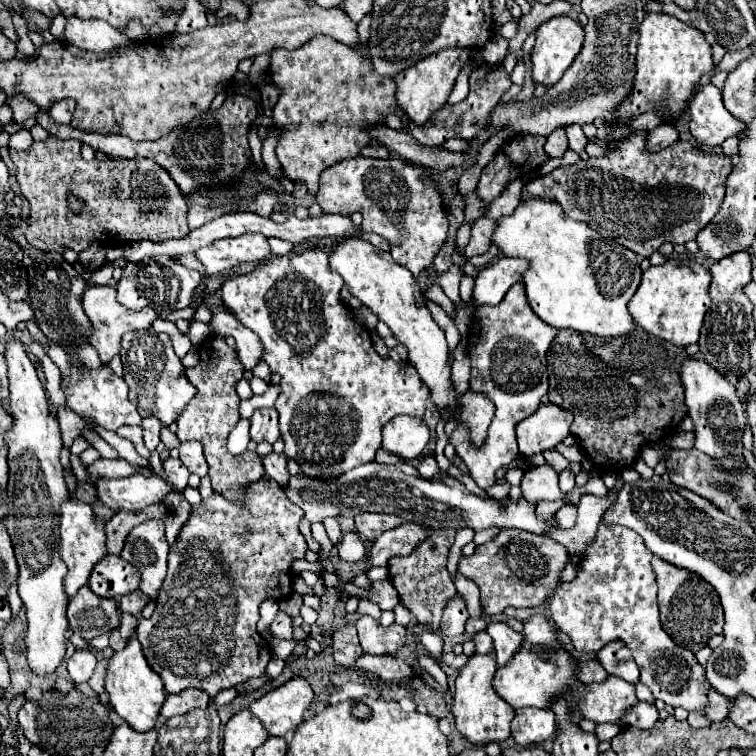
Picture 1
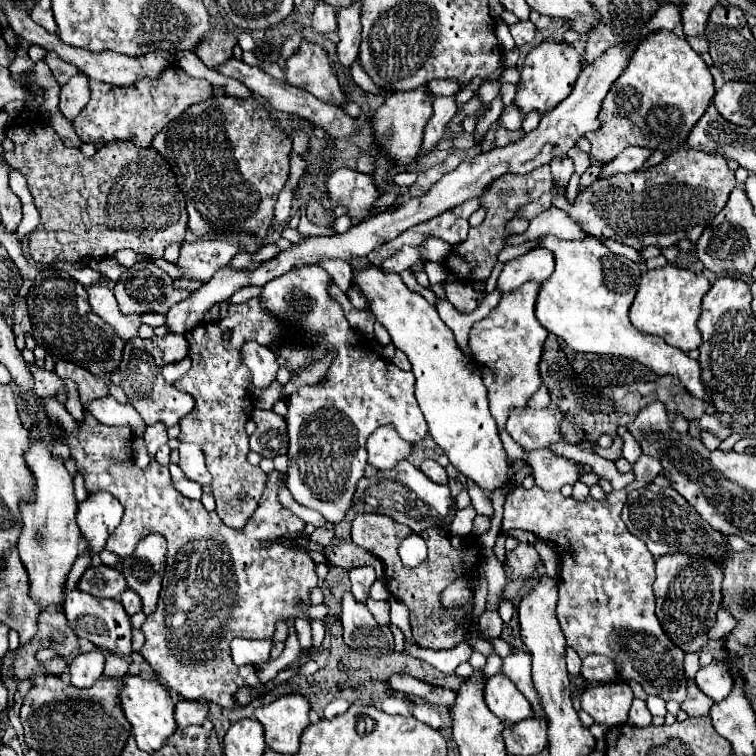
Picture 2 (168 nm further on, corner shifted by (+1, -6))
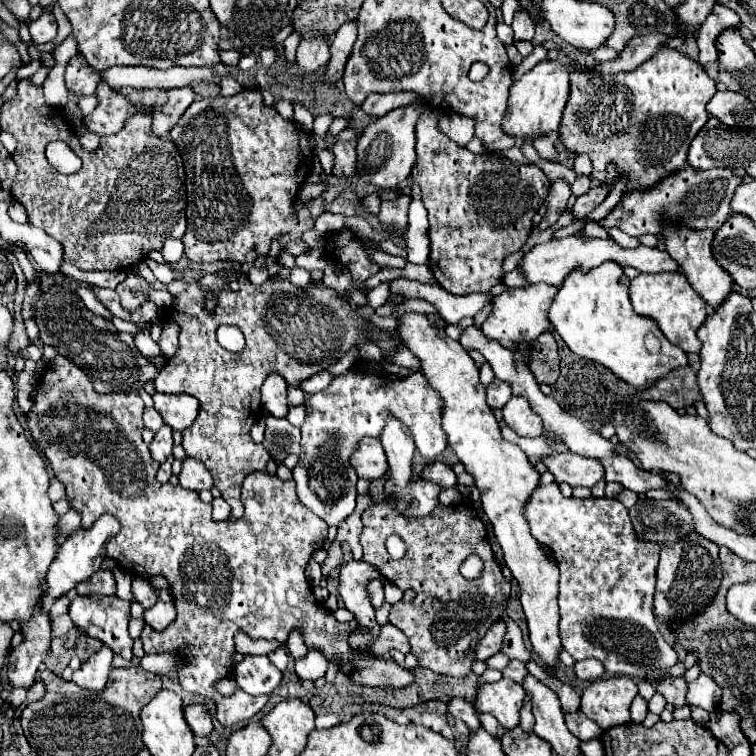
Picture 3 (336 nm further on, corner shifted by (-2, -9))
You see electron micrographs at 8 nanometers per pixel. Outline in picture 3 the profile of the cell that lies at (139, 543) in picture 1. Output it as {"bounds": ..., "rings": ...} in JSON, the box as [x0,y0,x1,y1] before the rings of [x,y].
{"bounds":[144,591,176,631],"rings":[[[158,591],[158,603],[144,611],[144,621],[154,631],[164,631],[176,619],[174,599],[168,591]]]}

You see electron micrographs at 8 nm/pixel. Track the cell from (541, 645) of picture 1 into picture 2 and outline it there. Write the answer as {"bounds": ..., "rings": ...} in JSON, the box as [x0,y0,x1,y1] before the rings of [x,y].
{"bounds":[485,674,533,722],"rings":[[[495,674],[485,682],[485,700],[489,710],[503,718],[505,722],[519,722],[525,718],[533,718],[531,702],[515,688],[511,680],[503,674]]]}

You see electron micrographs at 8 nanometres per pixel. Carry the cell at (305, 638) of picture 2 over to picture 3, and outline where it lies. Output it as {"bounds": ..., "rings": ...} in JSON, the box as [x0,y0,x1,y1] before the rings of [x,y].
{"bounds":[286,631,308,661],"rings":[[[294,631],[294,633],[290,635],[290,639],[288,639],[288,643],[286,643],[286,649],[288,649],[288,653],[290,653],[290,657],[292,657],[294,661],[302,659],[302,657],[308,653],[308,647],[304,645],[302,635],[300,635],[298,631]]]}

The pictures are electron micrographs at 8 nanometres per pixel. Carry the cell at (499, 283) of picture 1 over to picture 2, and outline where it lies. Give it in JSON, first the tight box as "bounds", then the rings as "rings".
{"bounds":[497,250,553,294],"rings":[[[529,250],[527,254],[507,262],[503,266],[503,272],[497,278],[497,290],[501,294],[509,294],[515,288],[519,288],[521,284],[525,284],[527,280],[533,282],[543,282],[547,280],[547,276],[553,274],[553,254],[549,250]]]}

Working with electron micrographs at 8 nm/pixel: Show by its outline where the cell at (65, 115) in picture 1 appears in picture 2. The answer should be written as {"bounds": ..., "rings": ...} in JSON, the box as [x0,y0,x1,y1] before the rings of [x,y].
{"bounds":[59,74,89,120],"rings":[[[77,74],[77,78],[71,78],[67,84],[61,86],[59,110],[67,120],[75,120],[75,116],[79,116],[79,112],[89,102],[89,92],[81,86],[87,86],[87,76],[83,74]]]}

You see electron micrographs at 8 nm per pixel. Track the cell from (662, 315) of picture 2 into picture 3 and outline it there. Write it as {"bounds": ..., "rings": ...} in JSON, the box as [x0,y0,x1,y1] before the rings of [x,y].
{"bounds":[630,271,708,353],"rings":[[[664,271],[656,275],[640,273],[630,281],[630,301],[638,315],[646,315],[658,321],[662,333],[668,337],[670,343],[682,347],[686,353],[698,353],[700,341],[696,337],[696,331],[706,321],[708,309],[706,303],[698,297],[698,293],[694,293],[692,285],[686,281],[682,271],[678,273]]]}

